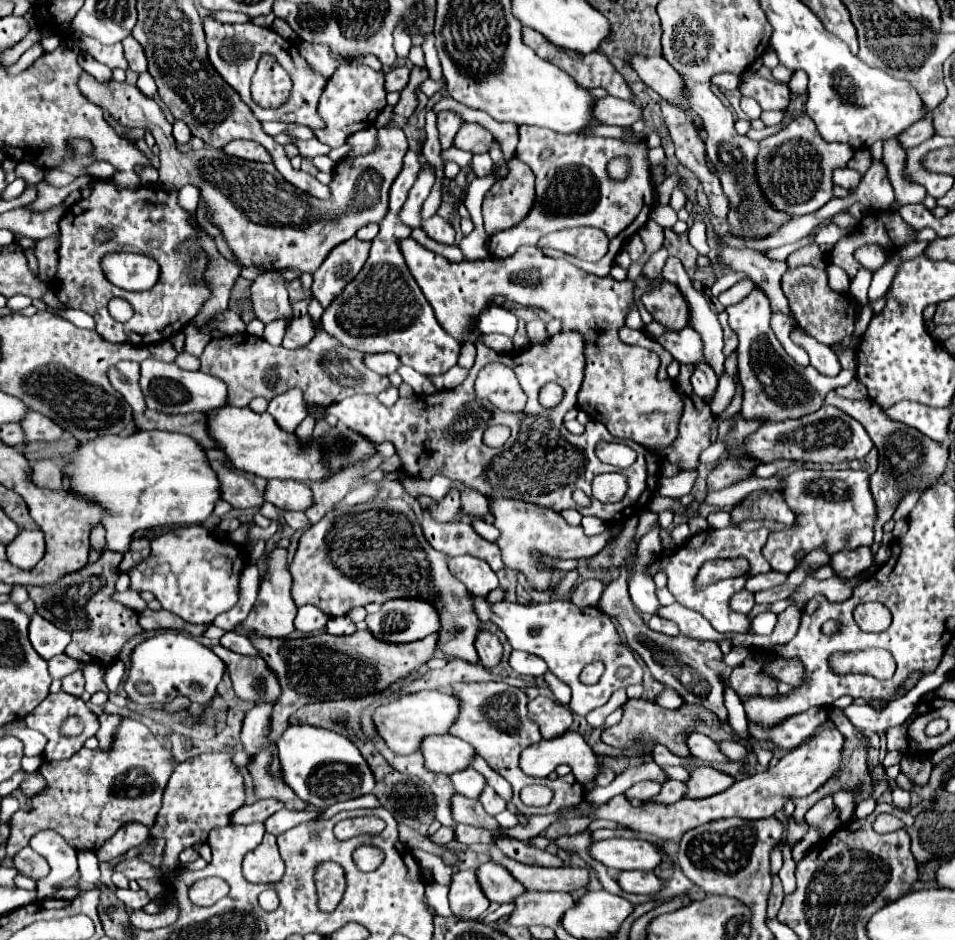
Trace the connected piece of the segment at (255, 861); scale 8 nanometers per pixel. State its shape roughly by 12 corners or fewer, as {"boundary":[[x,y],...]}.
{"boundary":[[276,836],[246,854],[244,876],[272,884],[284,876]]}

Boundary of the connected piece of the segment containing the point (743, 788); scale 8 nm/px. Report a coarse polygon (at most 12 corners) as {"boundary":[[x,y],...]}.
{"boundary":[[816,732],[776,768],[728,790],[634,808],[576,810],[638,838],[680,840],[712,820],[766,818],[840,770],[846,738]]}

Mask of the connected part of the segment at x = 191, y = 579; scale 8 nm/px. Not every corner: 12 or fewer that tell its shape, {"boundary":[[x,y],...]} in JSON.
{"boundary":[[204,526],[152,540],[130,586],[210,624],[238,600],[246,548]]}

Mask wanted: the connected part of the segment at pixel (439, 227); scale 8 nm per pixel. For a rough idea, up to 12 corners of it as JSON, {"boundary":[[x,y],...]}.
{"boundary":[[440,216],[422,222],[426,234],[442,244],[454,244],[454,228]]}

